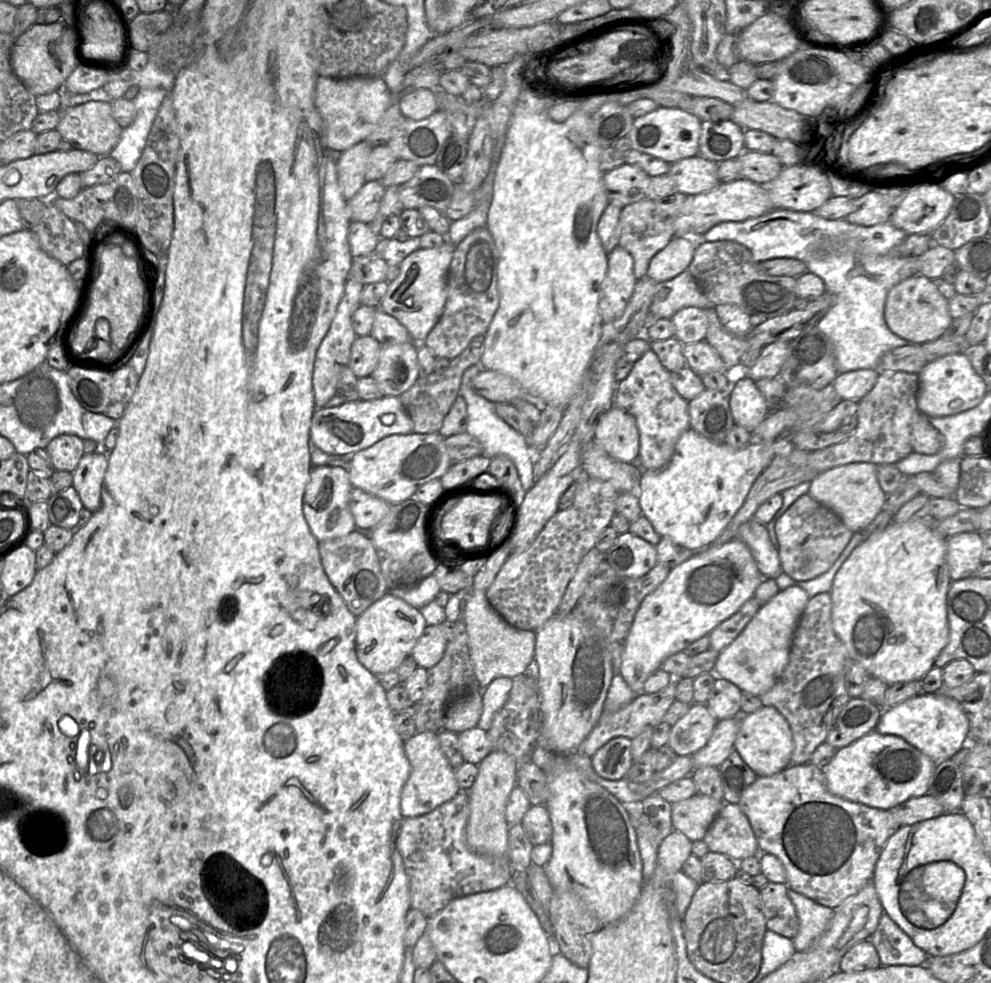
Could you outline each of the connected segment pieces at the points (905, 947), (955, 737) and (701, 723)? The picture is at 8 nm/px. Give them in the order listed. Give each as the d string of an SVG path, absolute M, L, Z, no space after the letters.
M884 912L875 932L869 939L877 950L881 965L925 965L929 955L917 947L911 938Z
M934 692L934 693L919 693L894 707L883 710L881 717L875 727L875 731L877 731L880 734L895 735L895 736L903 738L910 745L914 746L919 751L924 753L926 756L928 756L936 764L936 763L941 763L944 760L950 759L957 751L959 751L967 743L974 743L974 742L968 742L968 735L969 735L971 726L972 726L972 717L969 714L967 714L965 710L955 700L953 700L952 698L940 692Z
M691 703L689 711L679 719L672 727L667 745L677 756L692 756L703 748L710 739L718 720L709 710L706 704Z

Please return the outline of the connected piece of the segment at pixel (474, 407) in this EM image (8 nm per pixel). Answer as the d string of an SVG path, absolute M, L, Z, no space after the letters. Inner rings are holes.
M479 363L475 364L465 370L461 379L459 396L463 397L467 404L466 431L481 443L483 456L489 459L498 455L509 457L516 467L523 490L528 491L534 485L535 455L540 451L530 449L529 439L513 429L497 415L494 403L474 391L472 380L481 371L483 371L483 367Z

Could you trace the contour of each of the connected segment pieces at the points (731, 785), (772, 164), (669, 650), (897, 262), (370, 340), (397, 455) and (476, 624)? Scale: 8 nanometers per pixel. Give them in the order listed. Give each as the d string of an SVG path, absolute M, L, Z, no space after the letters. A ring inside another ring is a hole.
M732 749L728 757L718 766L723 788L724 803L738 804L743 791L752 784L757 774Z
M744 150L738 158L741 177L760 185L775 179L783 169L779 159L771 153Z
M739 539L694 553L671 569L667 578L643 599L635 614L625 639L618 673L636 695L644 693L644 682L666 658L709 635L754 596L764 579L749 547Z
M773 209L768 213L756 217L756 218L749 218L743 221L738 222L722 222L719 223L712 228L710 228L707 232L705 232L701 236L701 240L705 242L714 242L714 241L722 241L722 240L729 240L735 241L747 249L750 250L752 257L755 259L756 262L761 262L765 260L775 259L775 258L794 258L800 260L805 263L807 267L807 271L812 272L819 276L825 283L826 292L831 294L834 298L833 305L828 310L826 315L818 322L816 325L832 342L834 348L834 354L836 359L836 367L838 374L852 371L852 370L859 370L859 369L875 369L877 370L879 367L881 357L888 351L901 347L907 346L911 343L896 334L894 334L887 326L885 319L884 319L884 307L885 301L888 292L892 287L896 284L901 282L902 280L913 276L914 274L918 273L918 257L899 257L895 254L892 254L892 250L901 243L907 237L907 233L897 227L895 227L890 221L879 223L873 226L859 226L852 223L849 223L846 219L839 219L839 220L829 220L819 216L815 212L799 212L789 209Z
M371 335L356 336L347 367L358 379L371 376L378 364L380 352L380 343Z
M392 434L372 446L352 454L348 462L350 482L354 488L377 496L390 504L410 499L426 482L441 478L453 464L444 437L430 434Z
M470 590L468 593L457 593L457 594L465 594L465 610L464 610L464 622L466 626L466 631L469 638L469 655L470 660L474 669L474 675L475 675L475 683L474 685L477 685L478 688L481 690L484 690L489 683L498 677L509 677L514 678L520 674L523 674L525 672L528 672L529 669L531 669L534 658L535 658L535 643L536 643L536 634L533 630L524 630L517 627L514 627L510 625L508 622L506 622L499 614L498 612L490 605L487 597L486 597L486 591L482 590Z

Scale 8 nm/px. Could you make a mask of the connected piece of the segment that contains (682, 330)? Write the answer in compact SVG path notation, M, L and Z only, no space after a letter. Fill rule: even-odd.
M696 307L683 308L676 312L671 320L675 326L674 337L682 344L705 340L708 330L706 309Z

